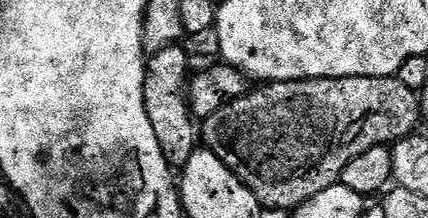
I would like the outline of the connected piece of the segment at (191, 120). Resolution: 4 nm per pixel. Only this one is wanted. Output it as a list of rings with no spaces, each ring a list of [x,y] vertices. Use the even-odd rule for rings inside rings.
[[[177,43],[165,50],[151,54],[144,67],[144,102],[146,115],[150,119],[150,127],[154,127],[154,135],[158,139],[158,147],[162,147],[162,155],[166,163],[176,171],[183,171],[186,163],[190,163],[190,155],[194,155],[202,141],[202,129],[197,118],[192,116],[188,105],[188,53],[183,44]]]

